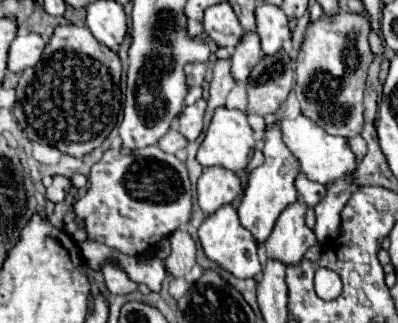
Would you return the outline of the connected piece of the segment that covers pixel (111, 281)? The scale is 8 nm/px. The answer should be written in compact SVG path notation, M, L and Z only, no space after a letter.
M103 264L101 272L105 276L105 284L111 294L121 294L121 286L137 286L125 272L119 272L111 264Z

